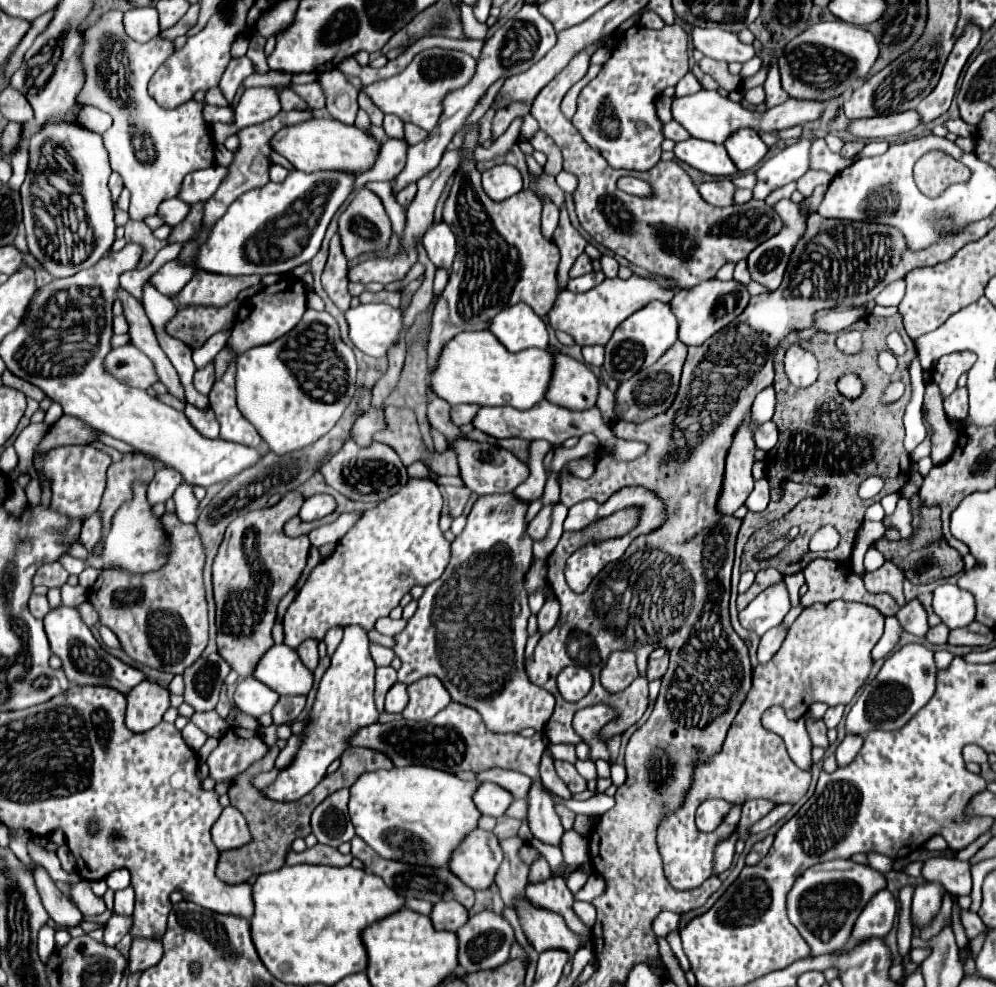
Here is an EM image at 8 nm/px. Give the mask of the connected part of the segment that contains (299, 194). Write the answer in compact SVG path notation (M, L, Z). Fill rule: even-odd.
M291 172L283 184L269 182L265 188L245 192L215 224L209 240L199 248L195 264L229 276L291 272L319 252L331 218L351 194L353 180L339 172Z

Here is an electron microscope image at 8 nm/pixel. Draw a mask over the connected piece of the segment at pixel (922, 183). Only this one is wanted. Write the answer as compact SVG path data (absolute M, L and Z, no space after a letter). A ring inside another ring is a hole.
M929 150L915 164L915 184L925 196L939 196L949 186L967 180L967 168L943 150Z

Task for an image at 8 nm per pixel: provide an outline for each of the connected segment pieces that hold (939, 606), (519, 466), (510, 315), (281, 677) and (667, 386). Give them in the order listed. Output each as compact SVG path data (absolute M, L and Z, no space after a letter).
M941 584L933 592L933 610L949 628L963 628L975 620L975 596L955 584Z
M433 398L427 406L427 420L429 424L439 430L447 444L453 448L453 452L457 454L457 462L459 462L459 470L461 470L461 480L465 482L465 486L475 492L475 494L505 494L505 492L513 492L521 482L525 482L529 478L529 468L525 462L521 462L515 454L511 454L509 450L491 446L491 444L481 444L475 440L469 440L461 428L457 424L453 424L451 420L451 404L443 398Z
M515 304L501 310L489 328L505 348L513 352L525 348L547 348L547 324L527 304Z
M275 644L265 652L261 664L255 668L255 678L285 696L307 696L313 688L313 672L285 644Z
M675 342L653 366L637 372L627 382L621 382L621 386L615 392L617 416L627 422L645 422L657 414L665 414L671 408L671 404L675 402L685 358L687 358L687 346L683 342Z

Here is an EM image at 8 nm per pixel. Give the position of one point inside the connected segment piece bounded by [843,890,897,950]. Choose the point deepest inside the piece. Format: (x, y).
(877, 920)

